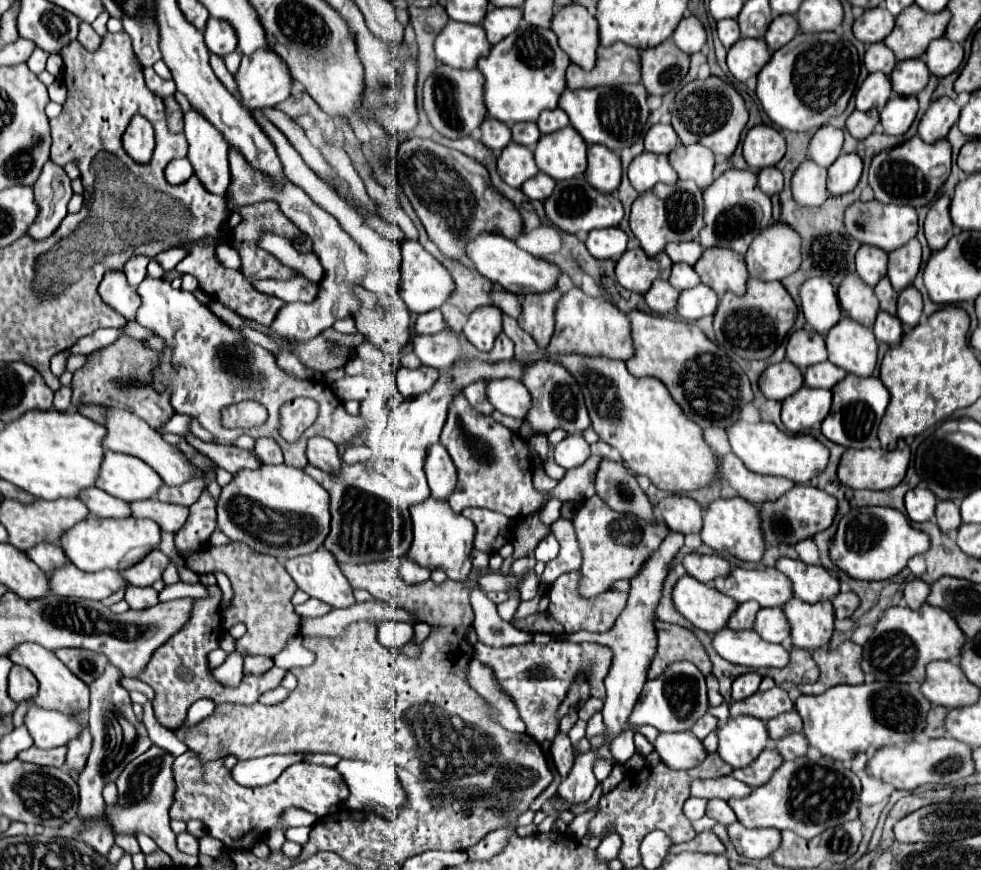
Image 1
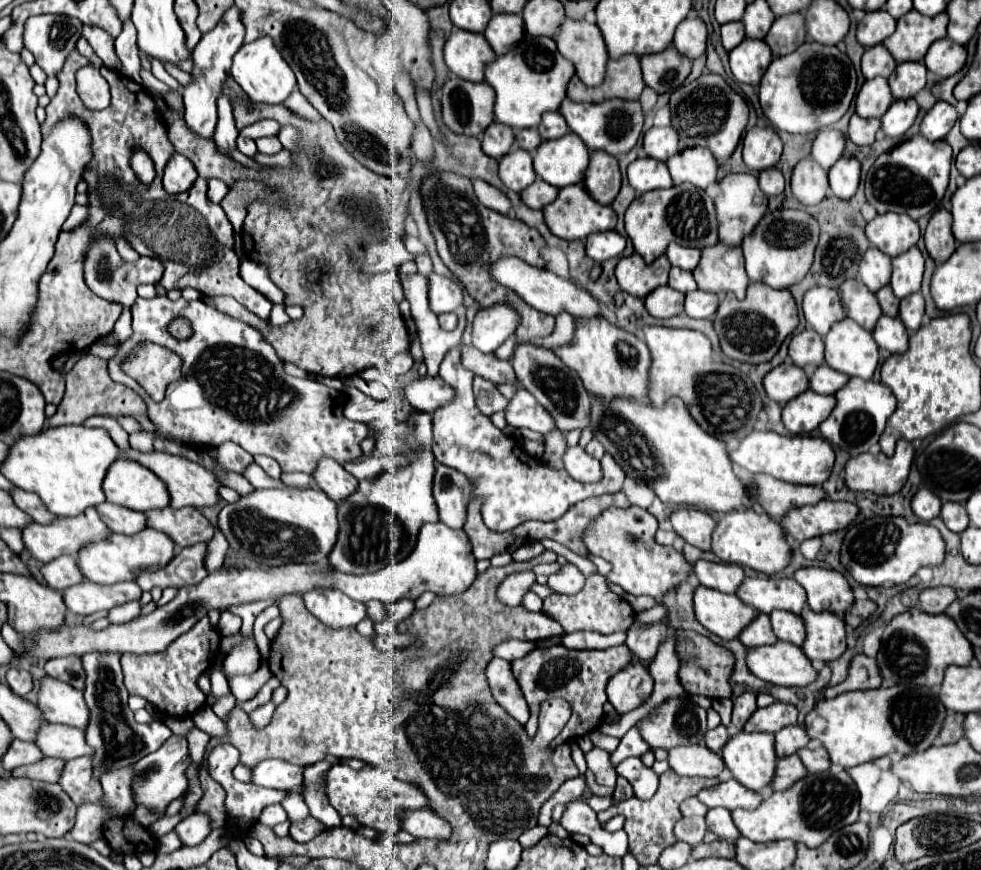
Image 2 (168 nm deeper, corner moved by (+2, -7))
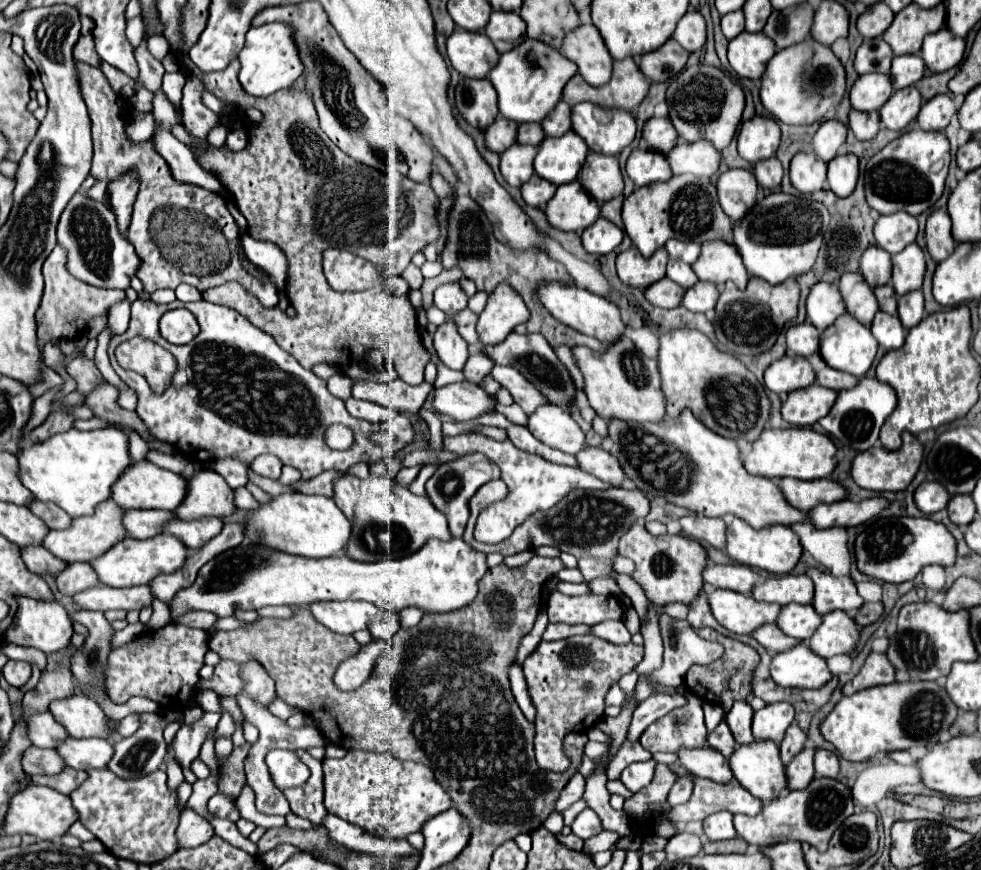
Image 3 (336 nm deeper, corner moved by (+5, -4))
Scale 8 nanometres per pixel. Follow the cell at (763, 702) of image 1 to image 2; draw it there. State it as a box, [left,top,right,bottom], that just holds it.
[745,701,797,733]

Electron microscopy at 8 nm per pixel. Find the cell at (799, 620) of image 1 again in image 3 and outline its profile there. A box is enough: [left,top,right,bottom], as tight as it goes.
[808,610,858,658]

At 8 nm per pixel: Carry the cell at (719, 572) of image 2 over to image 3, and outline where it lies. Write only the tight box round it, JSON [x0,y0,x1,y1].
[704,564,760,594]

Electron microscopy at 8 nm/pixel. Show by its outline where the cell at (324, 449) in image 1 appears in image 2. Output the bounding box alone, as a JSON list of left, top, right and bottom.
[313,459,359,503]

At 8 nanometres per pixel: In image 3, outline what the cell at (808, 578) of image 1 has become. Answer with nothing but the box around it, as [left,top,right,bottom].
[806,568,864,616]

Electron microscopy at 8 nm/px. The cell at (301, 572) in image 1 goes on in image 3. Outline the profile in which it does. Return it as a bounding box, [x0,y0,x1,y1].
[308,602,378,634]

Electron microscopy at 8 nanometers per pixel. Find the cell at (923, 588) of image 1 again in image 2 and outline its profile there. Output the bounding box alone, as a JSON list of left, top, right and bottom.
[919,587,957,613]

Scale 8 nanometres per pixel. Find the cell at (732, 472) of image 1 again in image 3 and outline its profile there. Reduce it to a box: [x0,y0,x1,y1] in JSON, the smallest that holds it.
[778,478,846,512]

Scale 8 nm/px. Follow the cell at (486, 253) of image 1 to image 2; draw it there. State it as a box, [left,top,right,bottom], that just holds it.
[491,257,601,319]

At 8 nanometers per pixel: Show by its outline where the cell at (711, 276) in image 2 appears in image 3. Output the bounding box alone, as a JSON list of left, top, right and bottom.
[692,240,748,290]

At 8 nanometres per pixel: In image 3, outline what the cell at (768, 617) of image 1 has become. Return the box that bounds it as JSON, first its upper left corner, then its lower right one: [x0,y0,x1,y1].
[778,604,822,640]

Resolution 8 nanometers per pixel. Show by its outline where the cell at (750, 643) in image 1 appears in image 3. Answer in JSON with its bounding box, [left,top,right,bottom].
[770,644,832,688]

